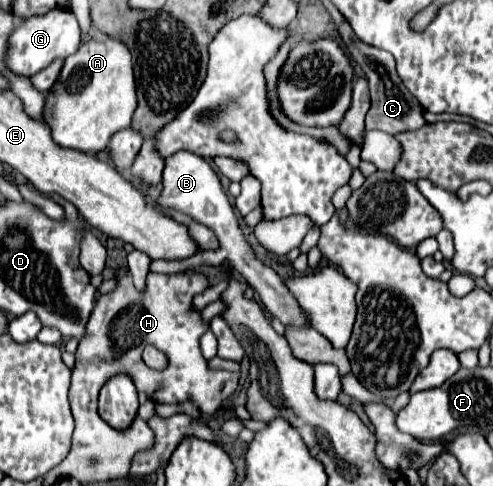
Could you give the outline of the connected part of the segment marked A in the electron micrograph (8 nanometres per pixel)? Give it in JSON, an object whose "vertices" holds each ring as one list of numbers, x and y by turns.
{"vertices":[[90,39,82,43,74,55,64,59,58,81,52,85,52,89,46,95,46,105,42,115,46,119,46,125,52,129,52,139,60,147,72,147,96,155,108,147,110,137,116,131,130,127,134,111,136,111,136,85,132,71,132,55,128,47,118,39,104,39,104,41]]}

